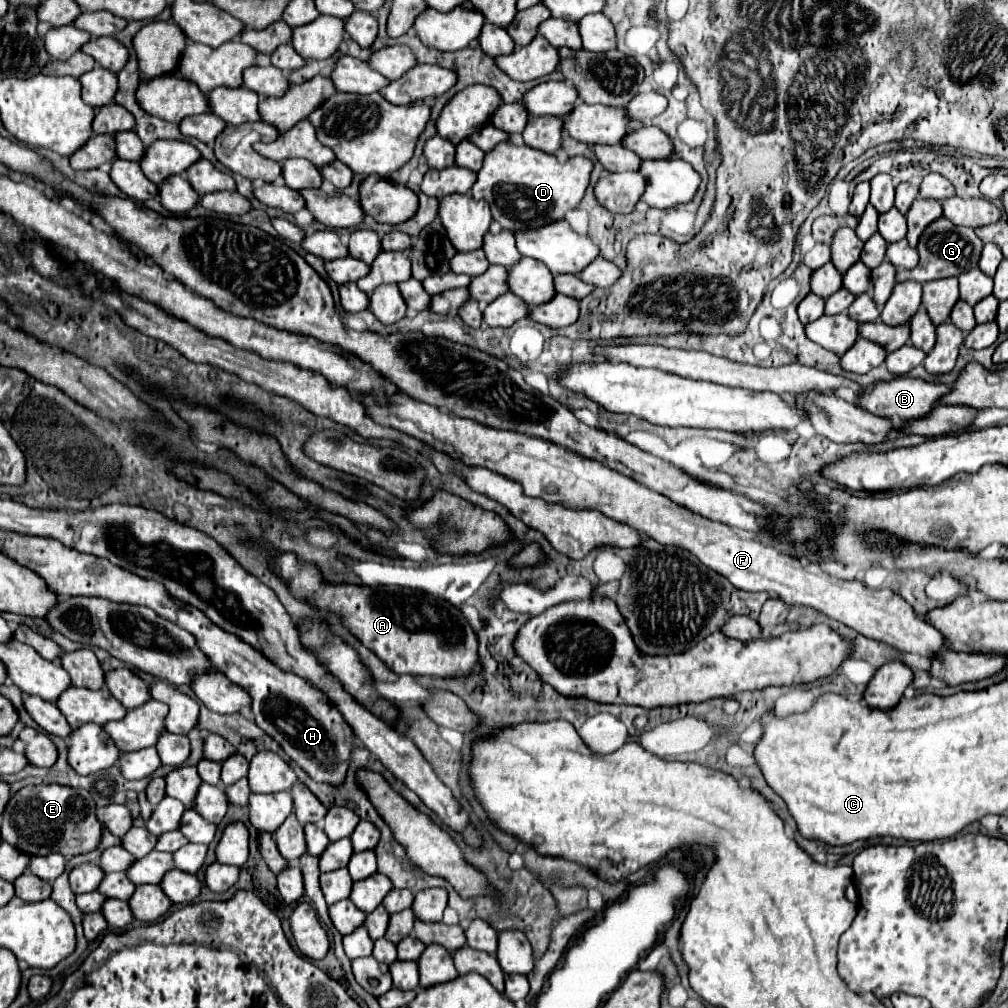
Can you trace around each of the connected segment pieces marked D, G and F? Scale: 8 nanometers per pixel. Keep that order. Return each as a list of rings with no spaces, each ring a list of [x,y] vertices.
[[[504,140],[486,152],[470,194],[476,200],[484,198],[490,204],[492,218],[506,230],[532,230],[560,220],[568,210],[576,208],[588,186],[590,172],[592,162],[584,156],[562,160],[554,154],[546,154],[530,146],[516,146],[514,142]]]
[[[940,216],[936,222],[932,222],[932,226],[928,226],[928,230],[924,230],[924,234],[920,236],[920,242],[916,246],[918,254],[920,254],[920,264],[914,270],[896,270],[896,282],[904,282],[904,280],[916,280],[916,282],[928,282],[928,280],[936,280],[936,278],[948,278],[948,276],[960,276],[964,270],[976,268],[978,260],[980,260],[980,252],[982,252],[982,240],[974,234],[972,228],[964,228],[964,226],[956,226],[952,222],[948,222],[944,216]]]
[[[404,392],[390,396],[392,406],[380,406],[372,396],[358,394],[364,402],[368,416],[384,426],[402,430],[434,450],[442,450],[452,458],[460,458],[468,466],[482,466],[492,472],[504,474],[524,484],[528,496],[540,496],[546,502],[562,502],[568,508],[588,508],[634,526],[660,544],[672,544],[690,550],[704,566],[726,576],[736,588],[746,592],[768,592],[784,602],[814,608],[832,620],[838,620],[866,638],[896,646],[902,652],[912,652],[924,658],[932,658],[942,650],[942,634],[918,618],[912,606],[892,590],[870,590],[858,580],[840,580],[818,568],[814,562],[800,562],[798,558],[776,550],[756,538],[744,536],[734,528],[704,518],[670,498],[638,484],[636,480],[618,474],[616,470],[582,458],[562,446],[532,438],[510,430],[494,430],[468,418],[452,418],[440,412],[436,406],[418,402]]]

